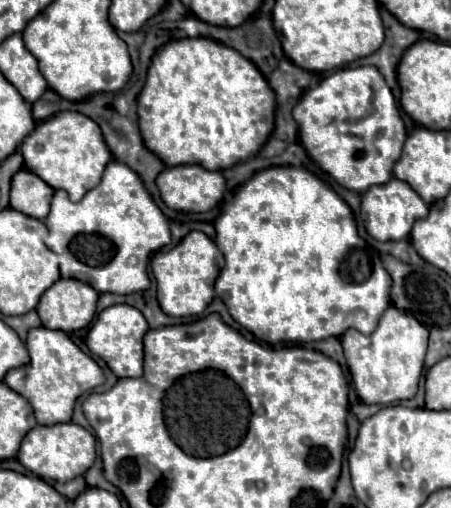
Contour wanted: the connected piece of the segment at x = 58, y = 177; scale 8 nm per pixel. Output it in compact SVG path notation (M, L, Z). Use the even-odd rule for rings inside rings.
M58 112L50 120L44 120L36 130L24 138L20 152L24 156L24 168L32 170L38 178L44 178L54 190L66 190L72 202L78 202L92 186L102 178L106 164L112 160L108 146L96 122L80 112Z

